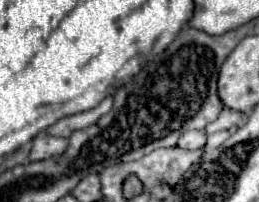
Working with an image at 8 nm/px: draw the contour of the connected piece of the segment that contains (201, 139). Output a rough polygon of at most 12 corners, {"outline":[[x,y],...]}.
{"outline":[[187,131],[177,147],[195,151],[205,145],[203,131]]}

